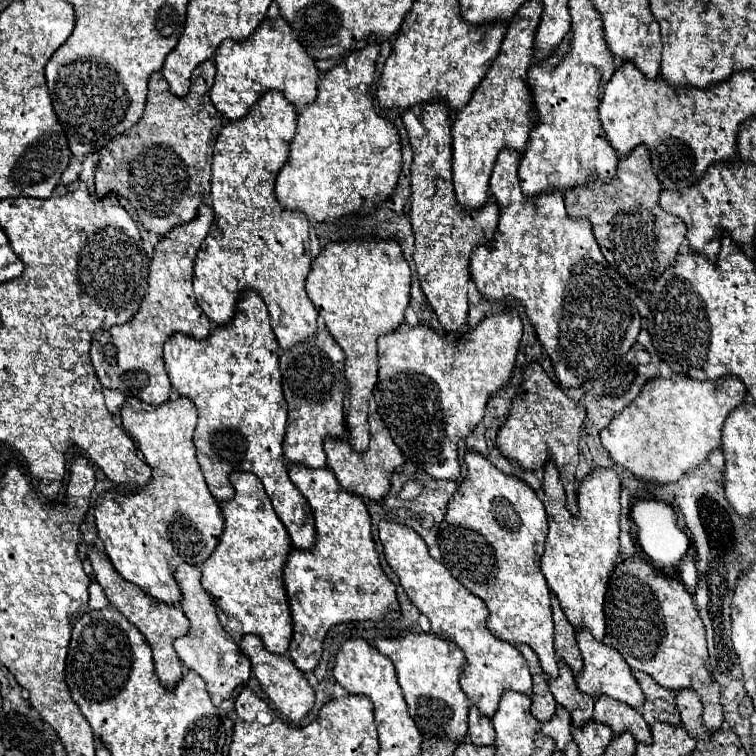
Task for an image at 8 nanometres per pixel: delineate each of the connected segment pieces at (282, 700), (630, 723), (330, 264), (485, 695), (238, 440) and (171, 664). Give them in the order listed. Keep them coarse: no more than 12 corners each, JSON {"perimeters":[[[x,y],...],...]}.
{"perimeters":[[[257,635],[239,643],[269,701],[299,723],[313,687],[289,657],[269,653]],[[595,697],[593,719],[651,745],[643,715],[611,697]],[[395,239],[327,243],[307,293],[345,353],[347,439],[369,445],[377,337],[405,321]],[[379,523],[389,567],[433,633],[463,651],[461,689],[493,717],[531,693],[519,649],[411,527]],[[259,293],[207,339],[175,333],[165,369],[199,421],[217,501],[261,479],[297,549],[313,511],[283,459],[279,343]],[[87,547],[93,575],[147,639],[155,673],[173,687],[183,665],[173,641],[189,631],[177,605],[119,577],[109,557]]]}

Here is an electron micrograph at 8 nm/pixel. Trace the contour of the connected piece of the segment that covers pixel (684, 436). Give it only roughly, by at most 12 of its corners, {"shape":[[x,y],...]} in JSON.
{"shape":[[653,377],[601,431],[611,459],[673,483],[721,445],[739,377]]}

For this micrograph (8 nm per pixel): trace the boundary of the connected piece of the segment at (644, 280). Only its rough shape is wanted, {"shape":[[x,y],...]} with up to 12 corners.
{"shape":[[645,145],[567,189],[605,259],[647,289],[685,239]]}

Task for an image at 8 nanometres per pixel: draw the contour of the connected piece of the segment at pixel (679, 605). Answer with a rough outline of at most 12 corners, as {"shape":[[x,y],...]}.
{"shape":[[641,557],[607,583],[605,641],[723,725],[703,621]]}

